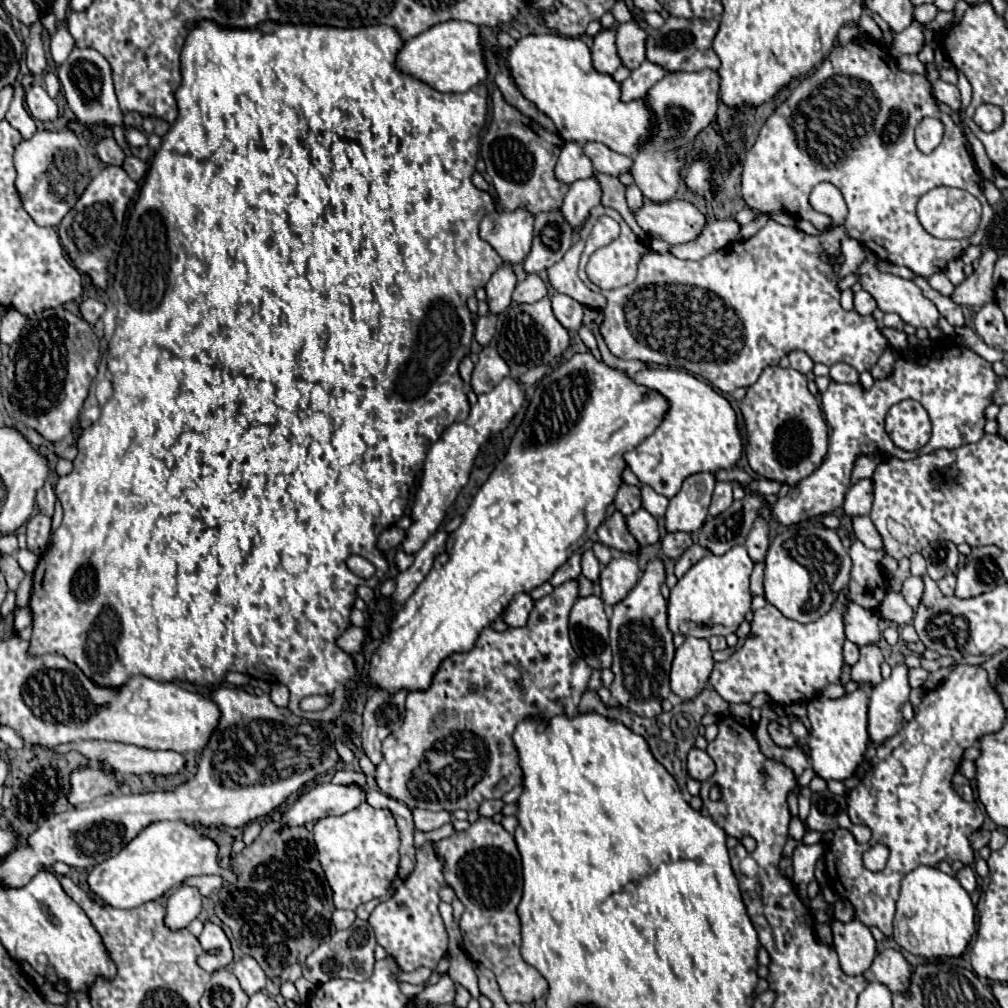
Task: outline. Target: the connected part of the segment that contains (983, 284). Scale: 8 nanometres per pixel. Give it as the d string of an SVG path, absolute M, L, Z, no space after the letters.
M985 250L979 258L979 266L975 268L975 272L965 278L965 282L961 282L959 286L955 286L951 300L961 304L961 306L983 306L995 300L995 284L991 280L993 274L993 266L997 262L997 254L995 250Z

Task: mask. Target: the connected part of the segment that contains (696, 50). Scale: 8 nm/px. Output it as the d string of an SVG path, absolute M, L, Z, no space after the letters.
M669 16L661 28L647 28L647 60L653 64L661 64L667 72L699 72L699 70L717 70L719 60L711 50L713 36L717 34L719 22L715 18L709 20L687 20Z

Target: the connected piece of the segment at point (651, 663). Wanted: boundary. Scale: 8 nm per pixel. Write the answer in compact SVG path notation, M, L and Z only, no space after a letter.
M651 560L637 582L637 586L613 606L611 616L611 670L615 680L611 684L611 696L629 712L645 718L659 716L661 702L671 694L669 668L673 662L673 634L667 628L667 602L661 596L661 584L665 582L665 566L661 560Z

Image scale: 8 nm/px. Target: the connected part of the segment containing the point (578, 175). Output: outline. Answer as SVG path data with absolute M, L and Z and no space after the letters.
M567 142L559 154L559 160L555 164L555 176L563 184L573 184L583 178L591 178L593 174L593 164L591 160L583 154L581 144L577 142Z

